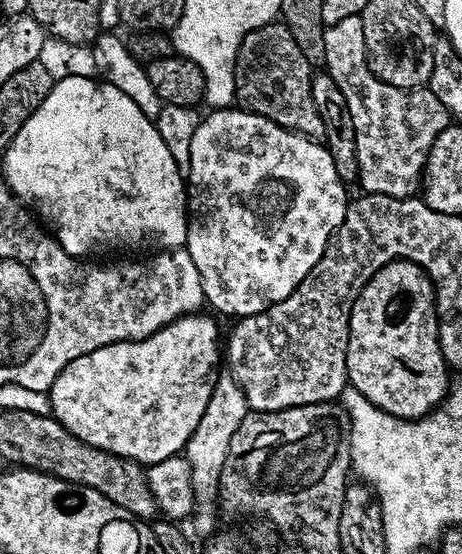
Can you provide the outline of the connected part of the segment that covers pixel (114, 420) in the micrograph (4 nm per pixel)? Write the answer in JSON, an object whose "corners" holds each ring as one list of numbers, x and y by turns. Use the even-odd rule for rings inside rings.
{"corners":[[195,313,169,323,164,329,152,333,146,339,133,339,132,341,124,341,123,343,104,345,92,353,84,353,80,357,76,357,76,361,68,364,63,371,54,378,54,384,48,392,49,410,52,412,54,418,58,420,58,423,64,425,64,429,68,429,73,435,80,437,80,441,84,441,96,449,104,449,108,453,119,455,125,459,134,459,143,465,151,465,164,461,165,458,172,458,173,455,179,454,179,452,185,448,191,433,196,429,200,423,200,419,204,416,209,398,212,397,214,382,216,380,214,370,218,367,218,359,220,363,220,343,218,347,217,339,217,325,206,316,206,313]]}

